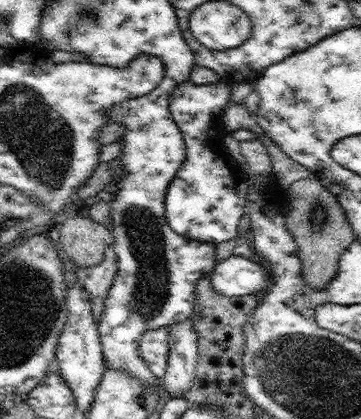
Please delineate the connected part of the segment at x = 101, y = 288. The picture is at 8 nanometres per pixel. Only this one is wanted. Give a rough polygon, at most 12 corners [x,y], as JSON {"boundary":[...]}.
{"boundary":[[109,244],[103,261],[76,271],[96,321],[118,272]]}

